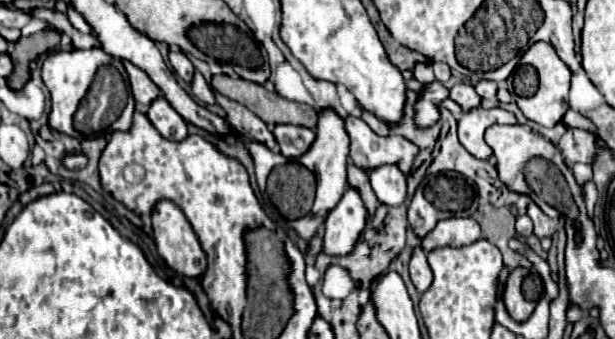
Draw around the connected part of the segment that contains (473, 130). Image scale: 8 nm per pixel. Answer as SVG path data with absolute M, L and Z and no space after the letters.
M501 107L495 109L471 109L467 113L463 113L463 117L459 119L459 141L461 145L477 159L489 159L491 157L491 147L485 143L483 133L489 125L495 123L517 123L517 117Z

